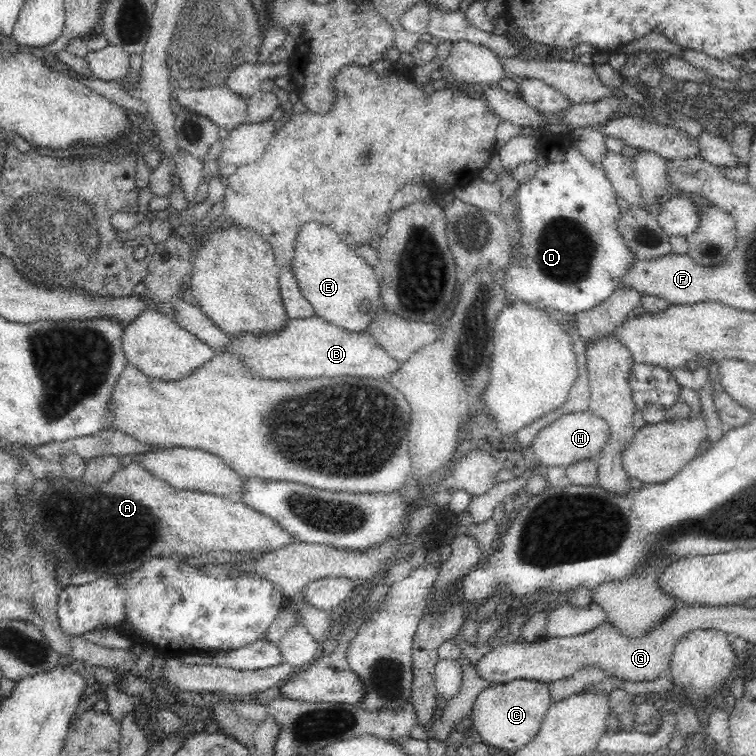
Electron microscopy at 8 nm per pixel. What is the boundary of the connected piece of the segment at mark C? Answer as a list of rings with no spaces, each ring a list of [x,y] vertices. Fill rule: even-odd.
[[[514,679],[507,683],[490,684],[485,688],[476,698],[469,716],[474,720],[473,728],[486,740],[490,748],[496,746],[516,752],[528,746],[538,736],[544,717],[553,704],[547,683]]]

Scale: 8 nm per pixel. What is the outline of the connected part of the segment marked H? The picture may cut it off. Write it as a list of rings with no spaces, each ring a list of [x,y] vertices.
[[[590,410],[562,416],[540,431],[532,447],[536,459],[548,467],[567,467],[576,462],[598,460],[611,438],[610,426]]]

